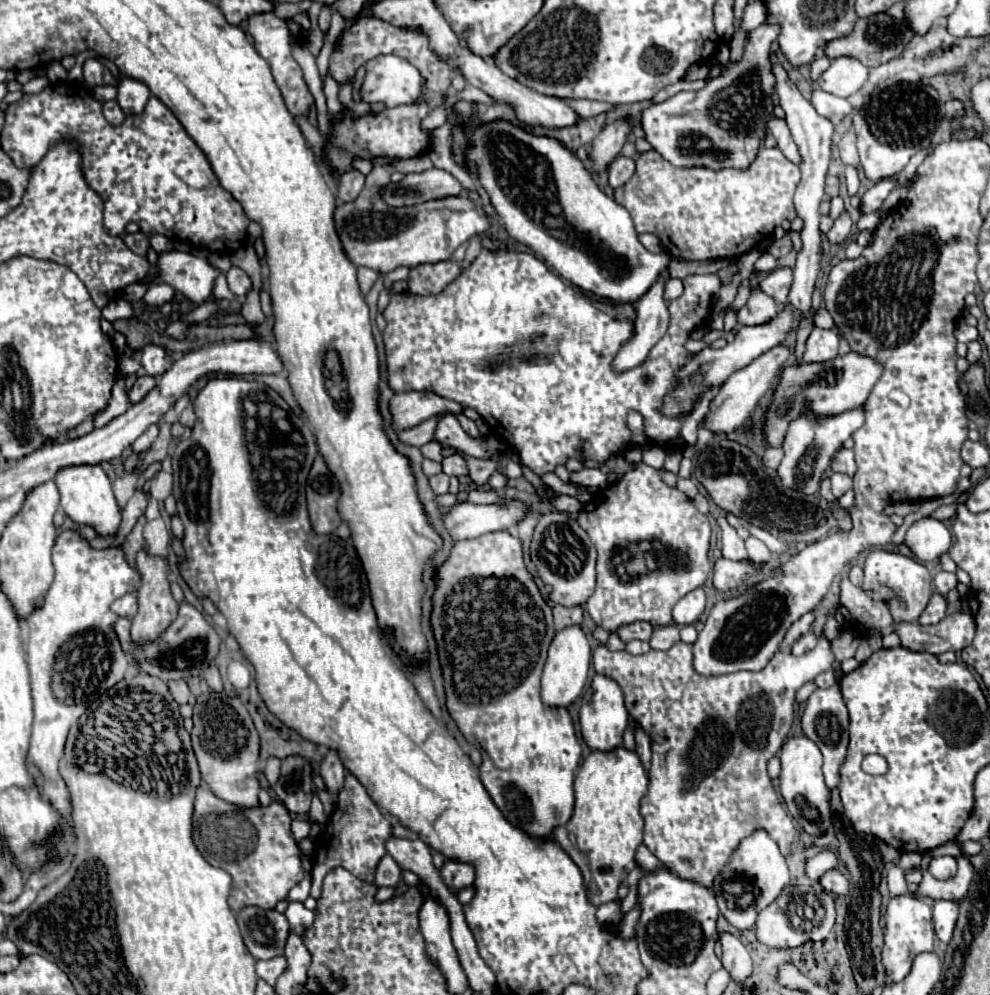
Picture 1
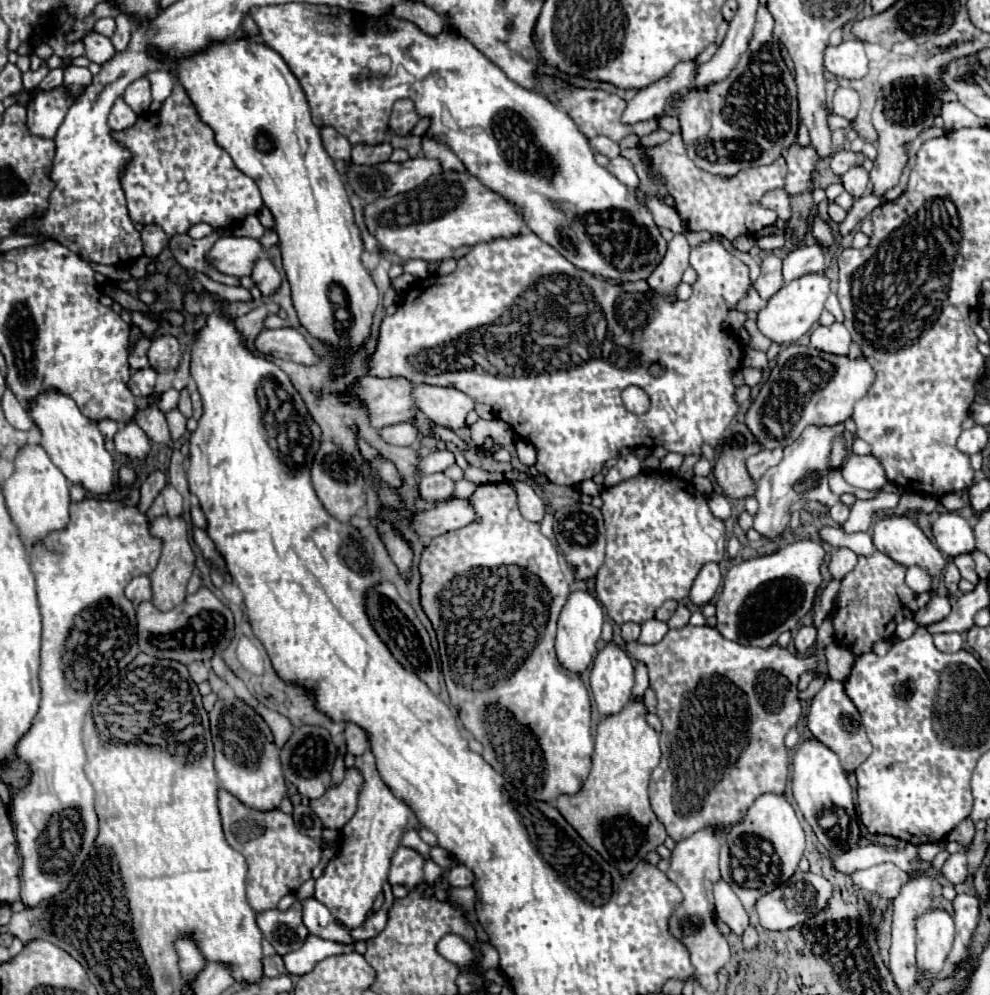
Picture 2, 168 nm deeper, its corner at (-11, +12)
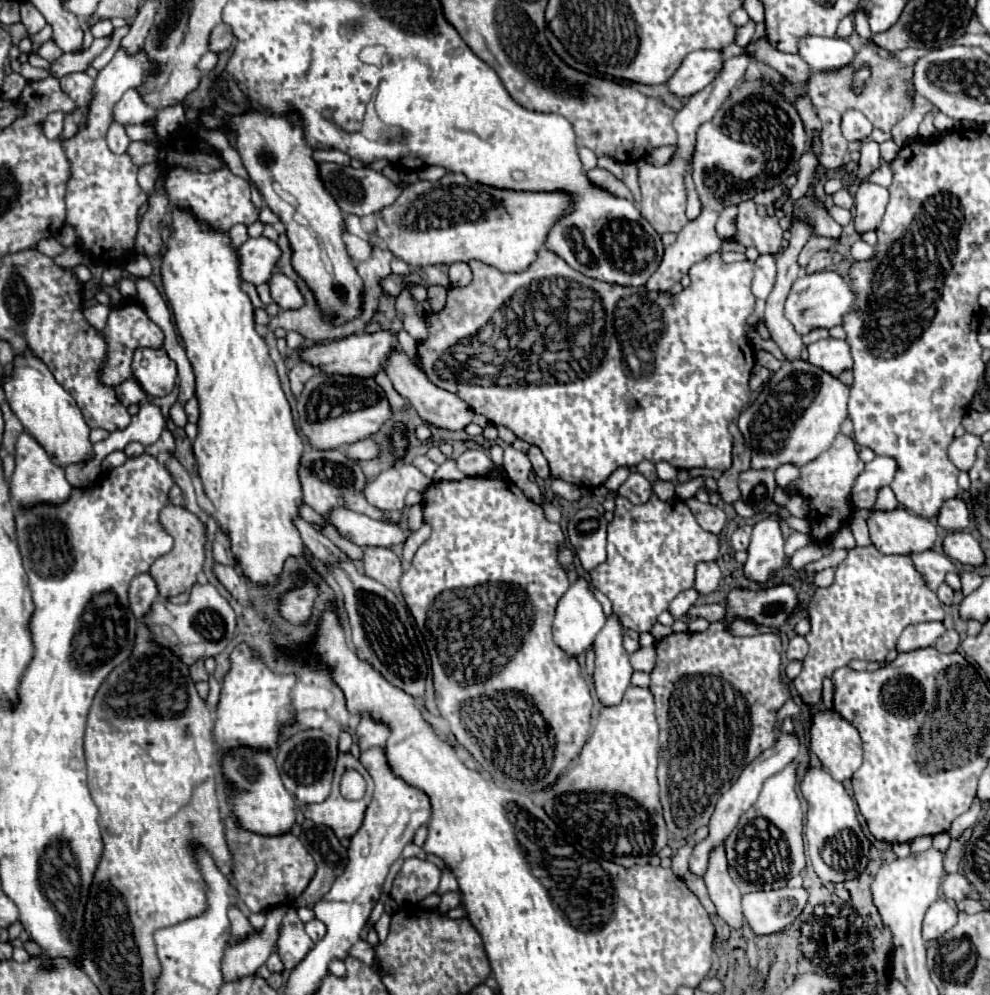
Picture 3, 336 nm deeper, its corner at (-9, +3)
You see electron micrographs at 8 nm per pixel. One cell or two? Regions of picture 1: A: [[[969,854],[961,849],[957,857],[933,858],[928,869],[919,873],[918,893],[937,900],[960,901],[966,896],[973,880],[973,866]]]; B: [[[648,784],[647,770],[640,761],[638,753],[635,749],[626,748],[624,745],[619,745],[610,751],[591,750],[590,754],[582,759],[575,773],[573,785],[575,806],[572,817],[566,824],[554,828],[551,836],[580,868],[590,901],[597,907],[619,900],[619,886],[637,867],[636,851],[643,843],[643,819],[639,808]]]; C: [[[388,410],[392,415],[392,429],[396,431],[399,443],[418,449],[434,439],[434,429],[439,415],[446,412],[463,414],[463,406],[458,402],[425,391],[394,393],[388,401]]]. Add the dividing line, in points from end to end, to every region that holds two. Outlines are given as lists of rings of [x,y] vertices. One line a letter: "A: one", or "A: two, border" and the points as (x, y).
A: two, border (955, 857), (956, 872), (947, 879), (937, 879), (926, 871)
B: one
C: two, border (438, 416), (433, 415), (416, 425), (401, 429), (397, 433)

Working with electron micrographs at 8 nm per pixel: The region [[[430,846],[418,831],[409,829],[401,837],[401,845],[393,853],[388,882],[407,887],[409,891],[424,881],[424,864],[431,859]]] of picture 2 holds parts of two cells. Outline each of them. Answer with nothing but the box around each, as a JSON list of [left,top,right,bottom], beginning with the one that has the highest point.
[[401,828,432,861],[388,845,425,891]]

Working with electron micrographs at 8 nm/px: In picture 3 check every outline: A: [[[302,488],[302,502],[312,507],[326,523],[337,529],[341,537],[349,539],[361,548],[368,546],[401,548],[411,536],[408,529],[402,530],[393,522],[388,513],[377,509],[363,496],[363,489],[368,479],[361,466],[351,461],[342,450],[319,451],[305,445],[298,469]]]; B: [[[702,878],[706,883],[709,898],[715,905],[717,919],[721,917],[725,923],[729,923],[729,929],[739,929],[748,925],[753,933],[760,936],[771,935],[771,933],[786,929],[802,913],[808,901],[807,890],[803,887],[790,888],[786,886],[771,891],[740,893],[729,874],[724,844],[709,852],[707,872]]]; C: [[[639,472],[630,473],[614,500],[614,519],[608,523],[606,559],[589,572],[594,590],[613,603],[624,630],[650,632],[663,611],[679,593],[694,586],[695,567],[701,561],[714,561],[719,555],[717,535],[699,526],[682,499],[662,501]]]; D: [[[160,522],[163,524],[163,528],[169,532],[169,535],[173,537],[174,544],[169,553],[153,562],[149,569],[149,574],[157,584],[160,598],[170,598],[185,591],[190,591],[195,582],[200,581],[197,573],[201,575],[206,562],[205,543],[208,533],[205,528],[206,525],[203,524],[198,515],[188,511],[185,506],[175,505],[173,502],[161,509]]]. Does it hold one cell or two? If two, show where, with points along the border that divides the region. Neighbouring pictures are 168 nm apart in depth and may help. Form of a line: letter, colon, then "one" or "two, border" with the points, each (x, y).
A: two, border (323, 516), (334, 507), (345, 507), (371, 518), (391, 521)
B: two, border (742, 894), (741, 912), (745, 924)
C: two, border (654, 494), (641, 504), (635, 504), (624, 496), (615, 495)
D: one

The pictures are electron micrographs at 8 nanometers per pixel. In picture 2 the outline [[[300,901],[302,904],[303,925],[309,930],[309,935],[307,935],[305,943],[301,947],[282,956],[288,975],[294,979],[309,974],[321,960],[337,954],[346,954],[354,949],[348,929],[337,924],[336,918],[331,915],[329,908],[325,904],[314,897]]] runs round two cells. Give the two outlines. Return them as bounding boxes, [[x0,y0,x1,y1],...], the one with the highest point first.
[[300,897,352,944],[282,934,353,979]]

